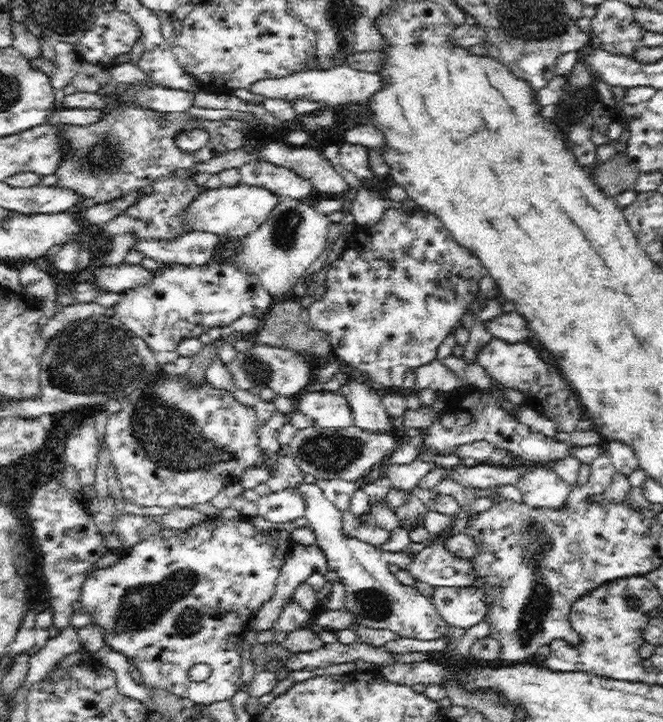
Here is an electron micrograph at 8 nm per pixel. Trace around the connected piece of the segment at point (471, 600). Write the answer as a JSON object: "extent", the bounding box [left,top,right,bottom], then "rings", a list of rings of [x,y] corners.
{"extent":[432,587,489,630],"rings":[[[436,587],[432,602],[448,626],[470,630],[486,620],[489,606],[479,587]]]}

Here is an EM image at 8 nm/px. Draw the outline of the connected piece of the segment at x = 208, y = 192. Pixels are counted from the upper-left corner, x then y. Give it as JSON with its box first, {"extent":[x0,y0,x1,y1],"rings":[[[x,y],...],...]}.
{"extent":[177,184,279,241],"rings":[[[236,184],[219,188],[205,188],[192,199],[186,210],[178,215],[177,226],[183,233],[206,233],[240,241],[250,238],[266,222],[270,212],[278,205],[279,197],[271,190],[258,186]]]}

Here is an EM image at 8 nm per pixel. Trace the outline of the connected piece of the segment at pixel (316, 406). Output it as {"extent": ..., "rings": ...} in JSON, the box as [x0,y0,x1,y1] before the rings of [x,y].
{"extent":[298,389,355,429],"rings":[[[308,389],[300,397],[298,412],[312,420],[314,427],[348,429],[355,426],[353,407],[341,390]]]}

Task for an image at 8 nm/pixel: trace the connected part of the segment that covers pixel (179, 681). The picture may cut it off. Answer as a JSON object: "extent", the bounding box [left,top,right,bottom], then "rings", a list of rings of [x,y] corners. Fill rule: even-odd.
{"extent":[78,515,316,705],"rings":[[[243,515],[234,518],[206,519],[187,529],[162,529],[144,535],[141,542],[126,550],[116,562],[106,568],[90,572],[81,586],[78,598],[79,610],[92,616],[92,620],[104,631],[107,646],[124,653],[132,660],[142,674],[146,686],[171,688],[184,700],[192,699],[204,705],[230,700],[240,692],[246,692],[249,686],[242,680],[239,652],[212,652],[214,644],[224,640],[218,636],[212,638],[210,628],[200,626],[200,616],[214,616],[214,610],[232,610],[240,608],[244,614],[256,612],[272,601],[276,596],[284,562],[296,544],[316,544],[316,532],[310,526],[298,528],[293,521],[272,522],[258,515],[246,518]],[[196,664],[208,664],[211,674],[202,682],[195,682],[190,677],[190,668]]]}

